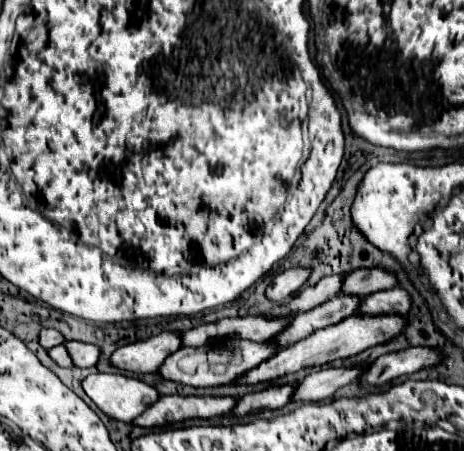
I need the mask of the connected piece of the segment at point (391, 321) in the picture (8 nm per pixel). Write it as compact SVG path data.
M349 316L347 320L341 320L339 324L331 326L331 328L323 328L315 334L311 334L307 340L299 340L295 342L291 348L283 348L279 350L275 356L263 360L259 366L247 370L245 374L241 374L233 384L237 386L253 386L259 382L269 382L269 380L277 380L285 374L295 374L299 370L305 368L313 368L313 366L323 366L327 362L333 360L341 360L341 358L349 358L355 356L371 346L377 344L385 344L387 340L391 340L391 336L395 336L395 332L399 332L399 328L403 328L403 318L401 316Z

